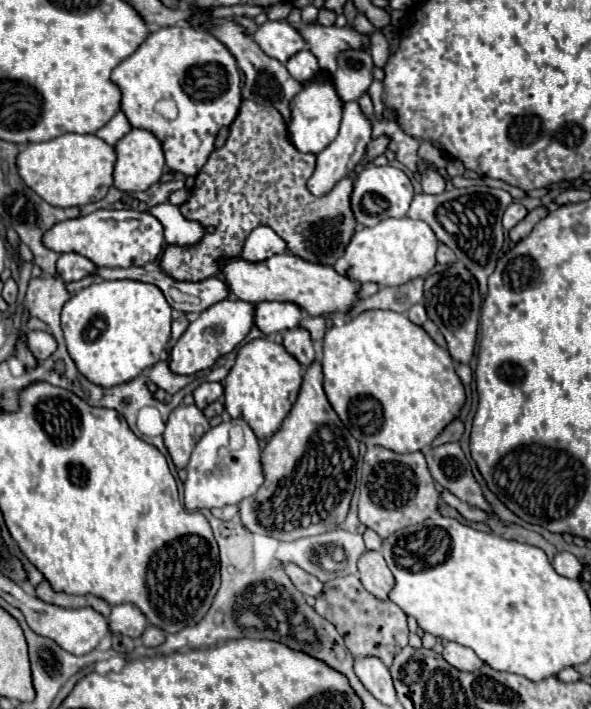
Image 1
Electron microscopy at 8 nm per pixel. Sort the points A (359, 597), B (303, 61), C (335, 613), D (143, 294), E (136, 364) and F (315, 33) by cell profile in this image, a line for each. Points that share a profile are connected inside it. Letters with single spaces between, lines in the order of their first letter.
A C
B
D E
F

